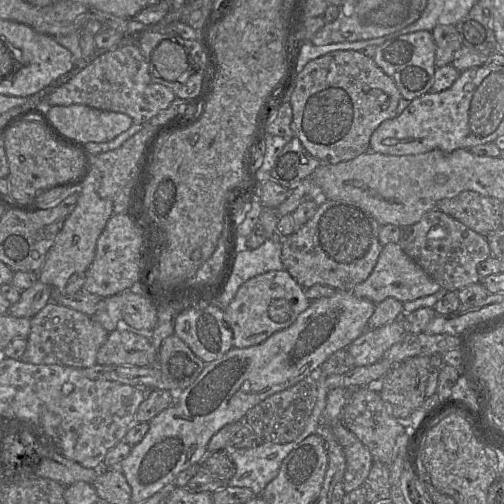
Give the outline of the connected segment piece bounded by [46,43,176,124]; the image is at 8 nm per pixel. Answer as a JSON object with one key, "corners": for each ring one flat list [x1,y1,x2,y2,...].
{"corners":[[132,43,99,54,88,61,71,79,55,88,46,97,46,107,83,104,99,110,125,113,133,119,134,123,146,124,160,111,168,108,175,98,176,96,169,88,151,79,147,61,140,47]]}

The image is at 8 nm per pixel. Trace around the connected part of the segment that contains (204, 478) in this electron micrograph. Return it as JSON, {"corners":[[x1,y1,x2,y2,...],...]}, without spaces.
{"corners":[[225,450,207,453,199,464,199,470,187,483,192,492,213,493,226,486,235,474,235,465]]}

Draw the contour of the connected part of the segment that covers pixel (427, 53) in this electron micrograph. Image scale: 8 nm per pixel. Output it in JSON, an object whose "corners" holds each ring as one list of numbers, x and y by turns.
{"corners":[[422,30,400,35,377,46,373,60,394,80,402,98,412,101,430,92,436,69,435,53,436,46,431,32]]}

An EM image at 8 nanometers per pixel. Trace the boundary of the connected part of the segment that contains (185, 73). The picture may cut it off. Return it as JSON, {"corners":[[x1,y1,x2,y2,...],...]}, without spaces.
{"corners":[[170,40,161,41,154,49,152,63,160,76,167,81,185,82,190,75,199,76,200,67,196,71,189,65,188,53,184,46]]}

